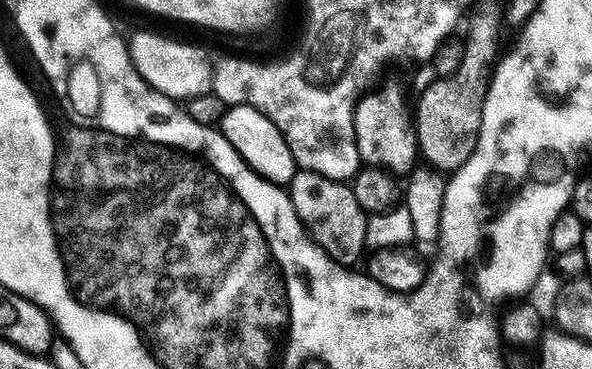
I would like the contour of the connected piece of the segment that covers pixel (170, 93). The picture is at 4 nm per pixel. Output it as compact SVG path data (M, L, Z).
M136 32L128 40L128 53L136 73L156 92L177 102L187 102L212 90L213 61L196 44L171 40L160 32Z

